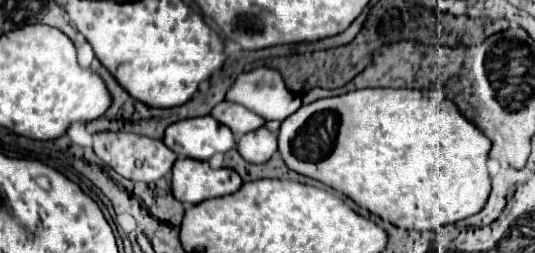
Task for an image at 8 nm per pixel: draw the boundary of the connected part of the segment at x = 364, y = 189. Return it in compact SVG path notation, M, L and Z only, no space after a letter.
M359 89L319 99L301 105L281 123L277 143L281 159L295 173L321 181L383 221L409 231L429 231L471 217L483 209L491 191L485 165L491 141L441 91Z

